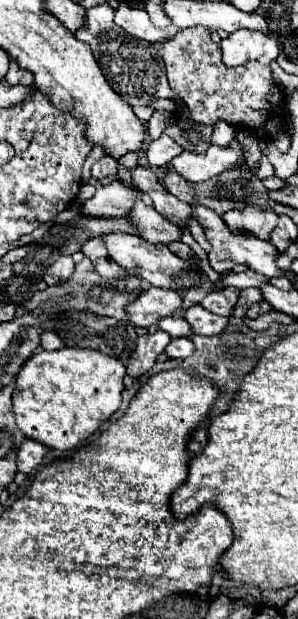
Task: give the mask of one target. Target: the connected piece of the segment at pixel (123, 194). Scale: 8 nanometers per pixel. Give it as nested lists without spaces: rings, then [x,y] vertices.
[[[111,182],[97,188],[97,194],[85,202],[83,216],[89,218],[121,218],[127,216],[133,206],[133,192],[127,190],[121,182]]]

